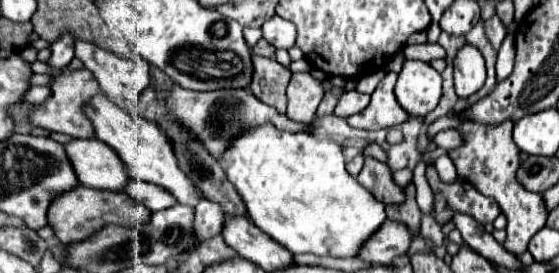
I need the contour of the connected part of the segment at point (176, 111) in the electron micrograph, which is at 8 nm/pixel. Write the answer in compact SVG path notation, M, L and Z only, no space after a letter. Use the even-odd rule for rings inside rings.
M151 68L151 84L149 88L141 94L141 102L147 104L147 110L141 114L147 120L155 120L157 116L163 116L165 112L171 112L183 126L189 126L189 130L193 130L193 134L197 136L197 140L213 154L217 156L217 160L221 160L221 150L225 150L225 146L229 146L229 142L241 132L245 130L245 126L259 126L261 122L273 122L275 126L281 126L285 130L303 130L309 132L307 124L297 124L293 120L289 120L283 114L277 114L277 110L273 110L271 106L265 106L263 102L257 102L257 98L253 98L251 90L213 90L213 92L189 92L181 86L173 86L169 92L167 100L159 100L157 98L157 90L153 86L153 82L157 80L167 80L167 76L163 72L159 72L157 68Z

